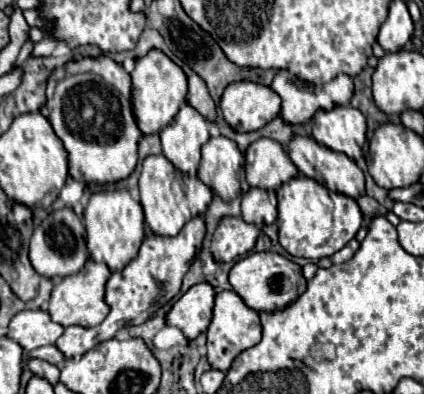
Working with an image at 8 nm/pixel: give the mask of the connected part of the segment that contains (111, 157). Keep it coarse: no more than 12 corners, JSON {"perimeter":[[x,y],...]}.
{"perimeter":[[110,57],[56,85],[48,121],[70,177],[126,179],[142,133]]}

